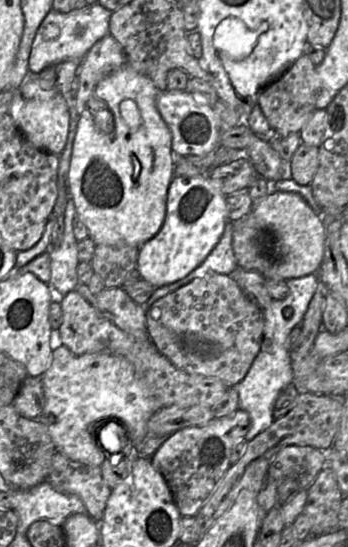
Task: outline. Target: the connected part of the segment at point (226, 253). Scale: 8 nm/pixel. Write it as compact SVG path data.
M229 220L225 225L220 240L198 267L184 278L174 283L156 288L151 297L142 306L145 306L146 308L151 307L159 298L162 298L186 285L195 278L203 277L209 273L229 275L233 272L238 264L232 248L232 234L233 222Z

